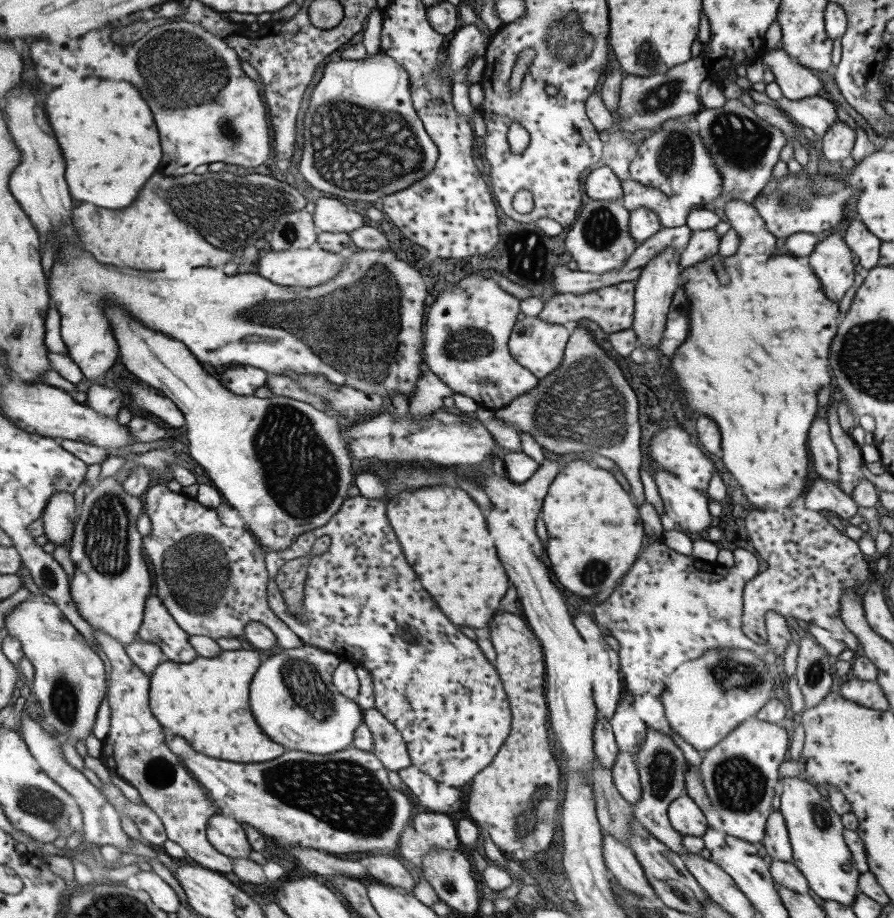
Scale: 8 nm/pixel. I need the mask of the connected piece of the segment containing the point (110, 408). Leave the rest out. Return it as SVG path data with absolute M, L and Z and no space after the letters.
M92 383L87 391L85 404L105 416L117 416L122 403L126 400L127 394L121 388L115 388L115 385L109 383L105 385Z

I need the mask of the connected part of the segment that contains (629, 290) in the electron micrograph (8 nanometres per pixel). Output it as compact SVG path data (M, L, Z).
M624 281L614 284L612 286L602 286L593 290L592 292L585 292L584 294L571 294L571 293L559 293L556 297L553 297L548 303L545 304L542 312L537 314L538 318L541 318L544 322L550 324L560 325L574 325L576 321L581 318L588 318L592 322L596 322L604 332L615 333L626 329L630 329L633 326L635 313L635 282Z

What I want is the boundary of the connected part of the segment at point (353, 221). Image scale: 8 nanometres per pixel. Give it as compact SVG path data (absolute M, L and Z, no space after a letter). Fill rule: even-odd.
M318 198L313 213L316 228L322 232L350 233L365 225L362 213L334 198Z

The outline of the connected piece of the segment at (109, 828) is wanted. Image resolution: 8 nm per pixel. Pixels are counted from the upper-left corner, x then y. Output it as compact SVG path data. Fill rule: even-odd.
M22 713L22 730L21 737L25 740L32 756L37 760L39 767L46 772L52 781L64 788L66 792L72 795L72 798L78 803L82 811L83 818L83 838L88 843L95 843L99 846L104 844L112 844L121 852L125 852L126 845L130 838L124 831L121 825L122 816L119 812L107 801L107 798L98 791L96 786L93 786L82 774L81 770L71 766L64 757L62 752L62 744L54 738L52 734L44 730L42 726L32 720L31 717L24 716Z

